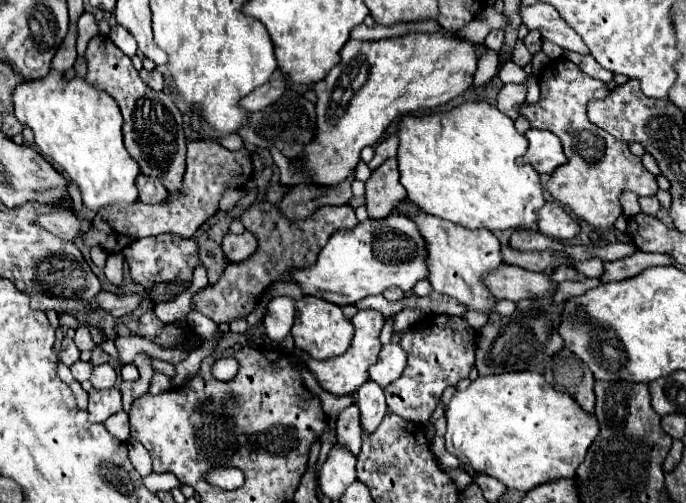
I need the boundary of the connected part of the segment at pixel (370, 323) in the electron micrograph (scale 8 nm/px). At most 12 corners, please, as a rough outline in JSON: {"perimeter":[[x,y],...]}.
{"perimeter":[[352,316],[354,338],[346,354],[316,360],[294,347],[318,384],[352,394],[368,382],[380,354],[384,316]]}

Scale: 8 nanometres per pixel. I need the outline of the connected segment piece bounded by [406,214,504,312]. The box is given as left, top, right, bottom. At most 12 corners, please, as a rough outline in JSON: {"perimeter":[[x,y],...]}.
{"perimeter":[[406,214],[428,240],[430,284],[466,310],[494,312],[484,276],[498,238]]}

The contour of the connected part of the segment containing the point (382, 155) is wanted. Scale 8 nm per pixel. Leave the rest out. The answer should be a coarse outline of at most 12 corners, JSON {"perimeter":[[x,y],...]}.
{"perimeter":[[398,134],[388,136],[376,146],[370,170],[398,152]]}

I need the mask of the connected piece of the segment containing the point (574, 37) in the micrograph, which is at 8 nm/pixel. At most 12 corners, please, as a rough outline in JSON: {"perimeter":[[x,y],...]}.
{"perimeter":[[520,6],[528,30],[578,54],[590,54],[584,40],[552,8]]}

